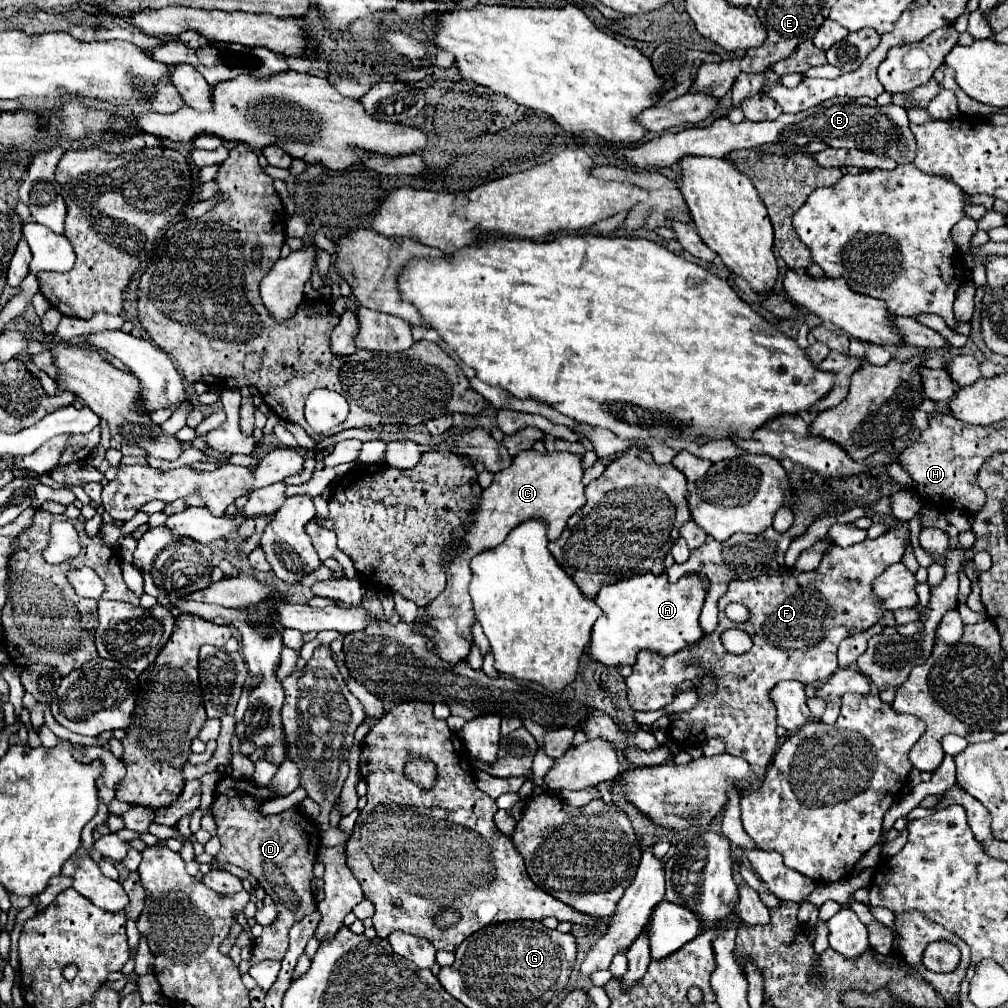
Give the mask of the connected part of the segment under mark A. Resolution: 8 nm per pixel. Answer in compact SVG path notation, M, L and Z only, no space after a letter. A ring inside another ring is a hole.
M643 574L643 576L633 576L627 580L621 580L613 586L605 586L599 590L595 602L601 608L601 616L597 618L595 626L593 626L593 634L591 634L591 646L589 646L589 654L593 660L605 664L605 666L633 666L637 652L643 648L649 648L653 652L659 654L675 654L691 644L695 644L697 640L701 640L705 636L705 632L699 626L699 612L703 608L707 596L707 588L703 584L703 580L699 576L683 576L677 582L669 582L667 574Z

